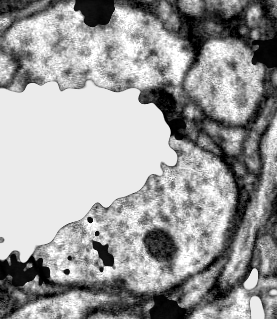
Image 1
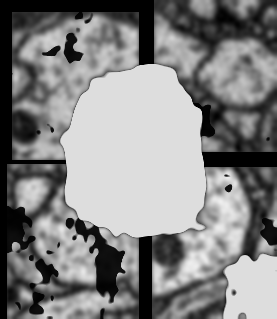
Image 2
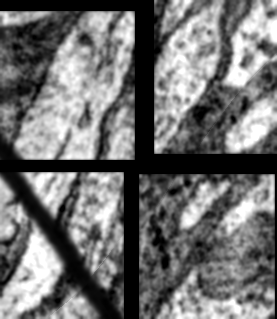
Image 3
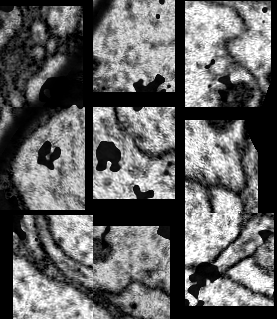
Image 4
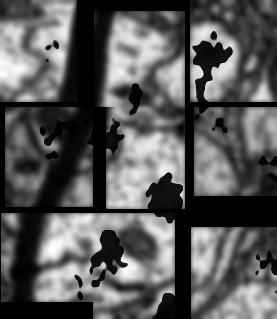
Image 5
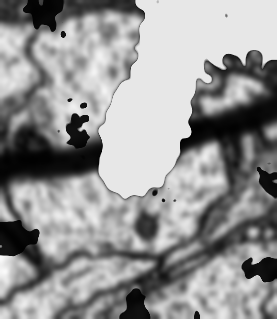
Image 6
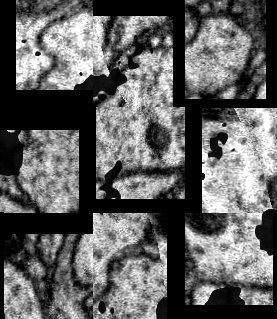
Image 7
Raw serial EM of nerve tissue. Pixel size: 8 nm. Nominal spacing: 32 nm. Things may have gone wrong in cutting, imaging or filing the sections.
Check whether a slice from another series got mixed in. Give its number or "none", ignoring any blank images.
3

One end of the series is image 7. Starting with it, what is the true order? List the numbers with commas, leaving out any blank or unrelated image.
7, 6, 5, 4, 2, 1

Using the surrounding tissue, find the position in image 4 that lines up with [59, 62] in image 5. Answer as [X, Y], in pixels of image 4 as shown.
[210, 42]

